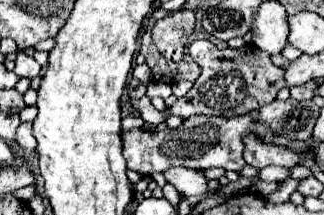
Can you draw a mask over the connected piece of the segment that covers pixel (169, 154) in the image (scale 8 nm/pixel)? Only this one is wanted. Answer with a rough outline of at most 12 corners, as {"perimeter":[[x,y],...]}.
{"perimeter":[[252,116],[122,132],[128,168],[244,168],[244,134],[304,152]]}

